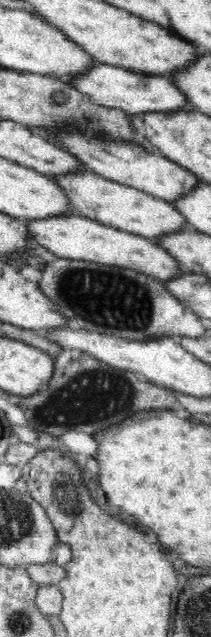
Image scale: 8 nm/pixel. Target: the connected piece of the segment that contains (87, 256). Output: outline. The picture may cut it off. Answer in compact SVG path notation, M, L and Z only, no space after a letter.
M72 214L72 216L48 217L43 220L25 221L28 234L48 251L48 258L60 257L70 260L95 262L102 265L118 266L156 278L162 282L174 280L183 273L179 262L164 251L154 240L132 233L113 229L91 218Z

